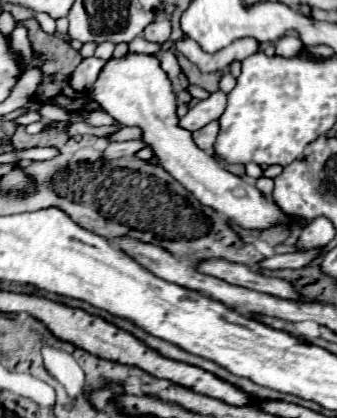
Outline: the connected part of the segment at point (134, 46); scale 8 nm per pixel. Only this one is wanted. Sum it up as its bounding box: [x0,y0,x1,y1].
[129,37,159,54]

